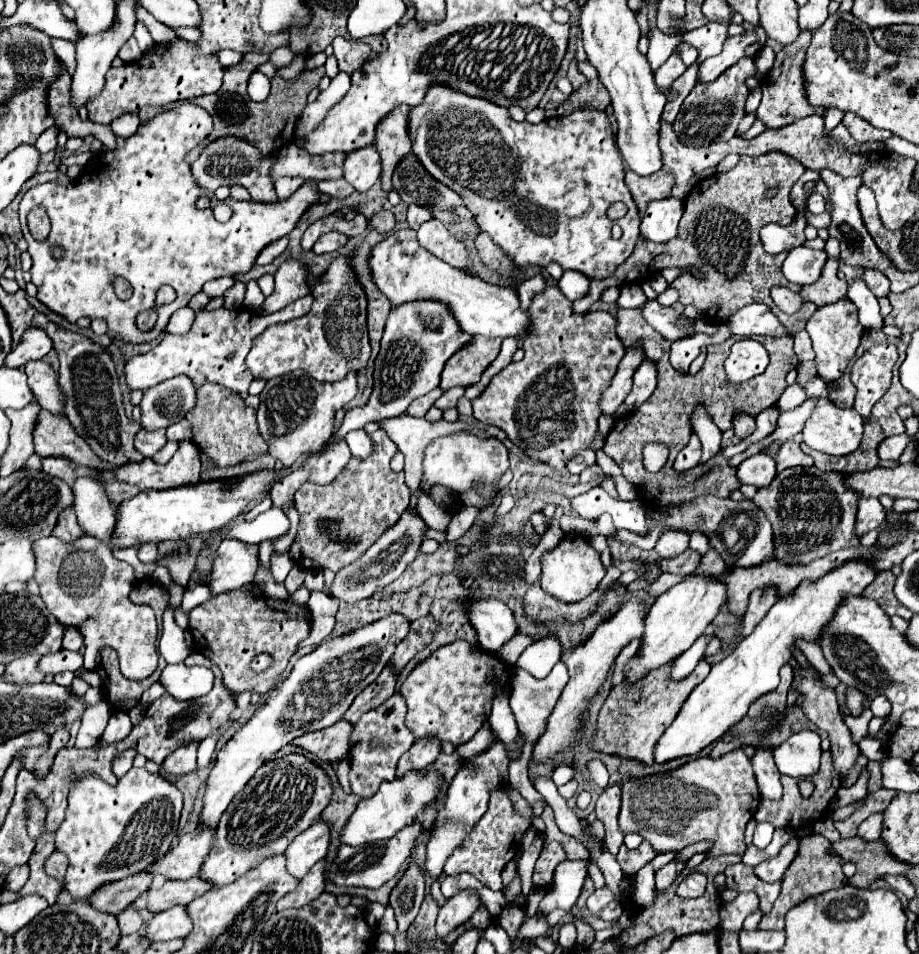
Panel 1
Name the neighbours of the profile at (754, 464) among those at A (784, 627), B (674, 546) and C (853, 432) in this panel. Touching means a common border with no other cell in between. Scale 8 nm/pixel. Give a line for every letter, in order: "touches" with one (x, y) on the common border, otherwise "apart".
A: apart
B: apart
C: apart

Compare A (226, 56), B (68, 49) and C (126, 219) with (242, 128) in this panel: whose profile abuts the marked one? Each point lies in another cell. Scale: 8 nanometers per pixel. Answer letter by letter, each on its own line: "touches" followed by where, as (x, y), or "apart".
A: touches (235, 65)
B: apart
C: touches (210, 118)

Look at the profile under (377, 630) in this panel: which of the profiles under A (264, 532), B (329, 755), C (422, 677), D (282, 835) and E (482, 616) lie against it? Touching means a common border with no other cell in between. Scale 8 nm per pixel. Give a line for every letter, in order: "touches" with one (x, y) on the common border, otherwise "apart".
A: apart
B: touches (316, 731)
C: apart
D: touches (237, 793)
E: apart

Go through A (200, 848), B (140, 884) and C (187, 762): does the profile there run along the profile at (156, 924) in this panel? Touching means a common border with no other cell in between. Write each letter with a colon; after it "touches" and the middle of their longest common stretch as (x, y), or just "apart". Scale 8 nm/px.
A: apart
B: apart
C: apart

